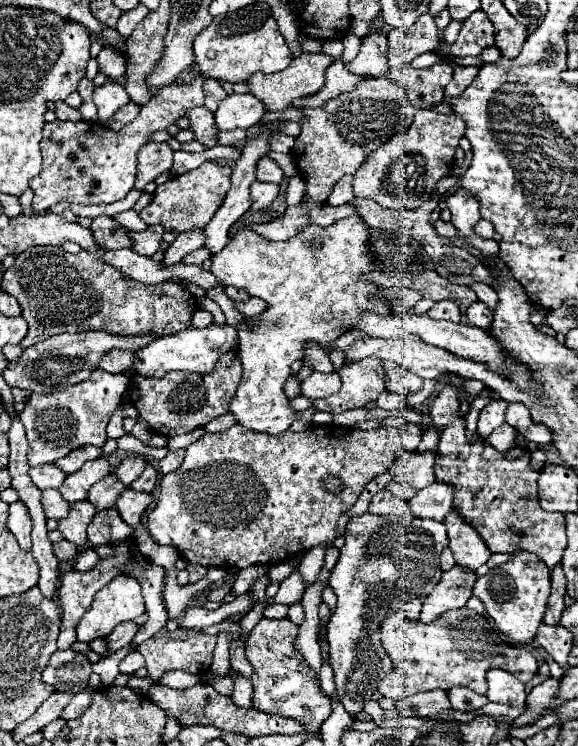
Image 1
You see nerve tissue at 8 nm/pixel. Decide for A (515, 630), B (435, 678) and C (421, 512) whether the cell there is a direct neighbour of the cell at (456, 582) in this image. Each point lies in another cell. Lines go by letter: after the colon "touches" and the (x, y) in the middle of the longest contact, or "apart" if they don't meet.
A: touches (473, 585)
B: touches (439, 616)
C: apart

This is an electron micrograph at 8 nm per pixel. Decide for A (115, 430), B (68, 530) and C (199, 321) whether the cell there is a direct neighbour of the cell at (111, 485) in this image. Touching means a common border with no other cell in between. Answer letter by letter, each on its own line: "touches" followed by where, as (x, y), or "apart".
A: apart
B: touches (92, 503)
C: apart

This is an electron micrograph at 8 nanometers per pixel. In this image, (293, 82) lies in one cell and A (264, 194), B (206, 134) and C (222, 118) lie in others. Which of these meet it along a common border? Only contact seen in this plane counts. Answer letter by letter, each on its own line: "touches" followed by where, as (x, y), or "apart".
A: apart
B: apart
C: touches (258, 99)

